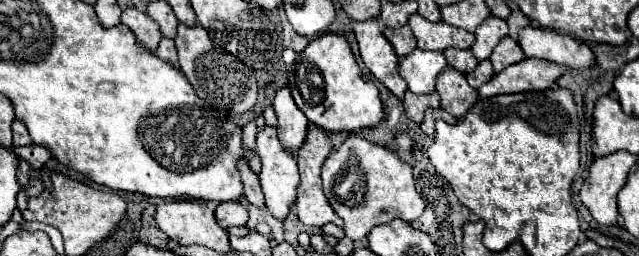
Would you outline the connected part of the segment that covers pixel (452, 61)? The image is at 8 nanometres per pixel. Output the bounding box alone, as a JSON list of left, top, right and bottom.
[444,47,478,73]

